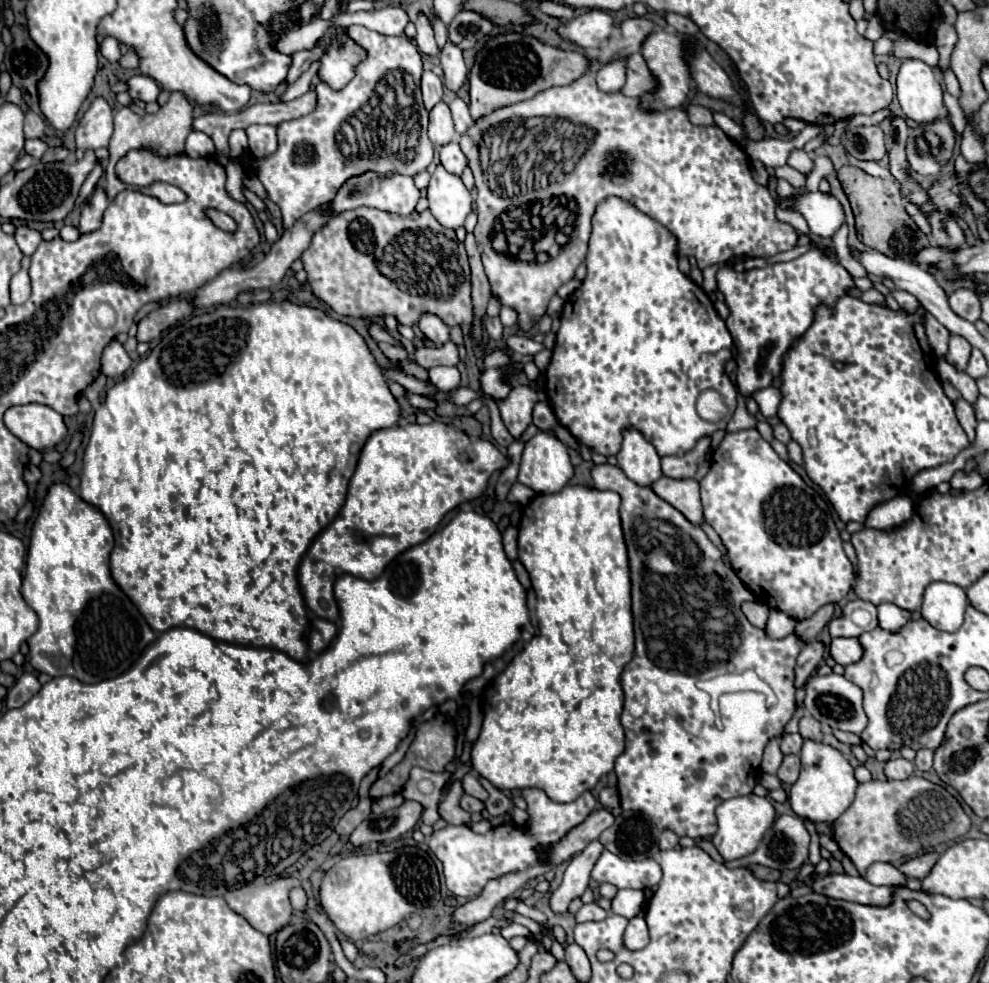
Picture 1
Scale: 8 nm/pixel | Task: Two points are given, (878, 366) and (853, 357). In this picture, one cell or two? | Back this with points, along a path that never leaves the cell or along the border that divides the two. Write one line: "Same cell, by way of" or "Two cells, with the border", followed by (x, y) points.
Same cell, by way of (867, 360)

